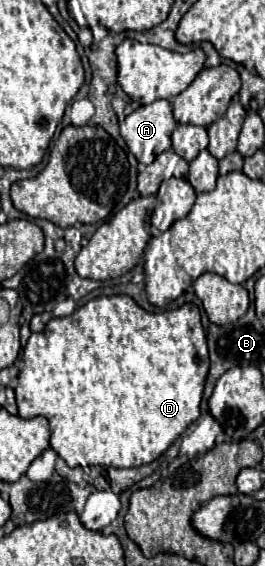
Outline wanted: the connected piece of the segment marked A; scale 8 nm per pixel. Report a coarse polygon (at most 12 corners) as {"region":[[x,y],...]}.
{"region":[[158,99],[132,111],[120,135],[148,165],[170,149],[176,125],[170,103]]}

